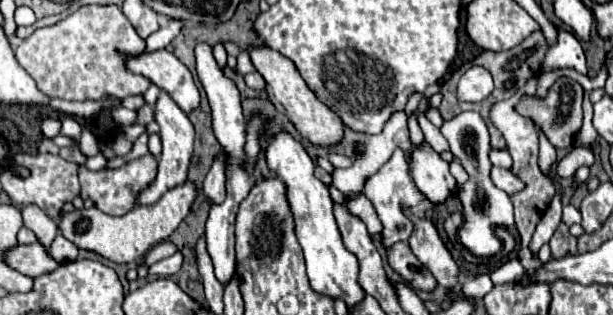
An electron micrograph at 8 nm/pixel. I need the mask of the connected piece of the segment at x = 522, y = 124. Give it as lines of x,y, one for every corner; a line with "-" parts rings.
531,78
531,80
529,80
523,88
519,88
509,100
497,102
497,104
491,108
491,120
493,120
493,124
501,130
503,138
505,138
505,142
507,142
507,152
509,152
511,158
513,158
511,172
525,184
525,188
523,188
521,192
515,192
515,194
509,196
511,202
513,202
513,206
515,206
515,228
517,228
519,240
521,240
521,244
519,244
519,262
523,264
525,272
533,272
533,270
537,270
537,266
543,266
543,262
539,260
539,256
537,256
537,254
531,254
529,244
531,244
531,236
533,236
533,232
535,232
535,226
537,226
539,220
541,220
541,214
549,208
551,198
555,196
555,184
553,184
553,180
547,178
547,176
541,172
539,164
537,164
537,150
539,150
539,146
537,146
537,128
535,128
535,122
533,122
531,118
525,118
525,116
517,114
517,110
515,110
517,102
521,102
523,96
533,96
533,94
535,94
535,84
537,84
537,80

